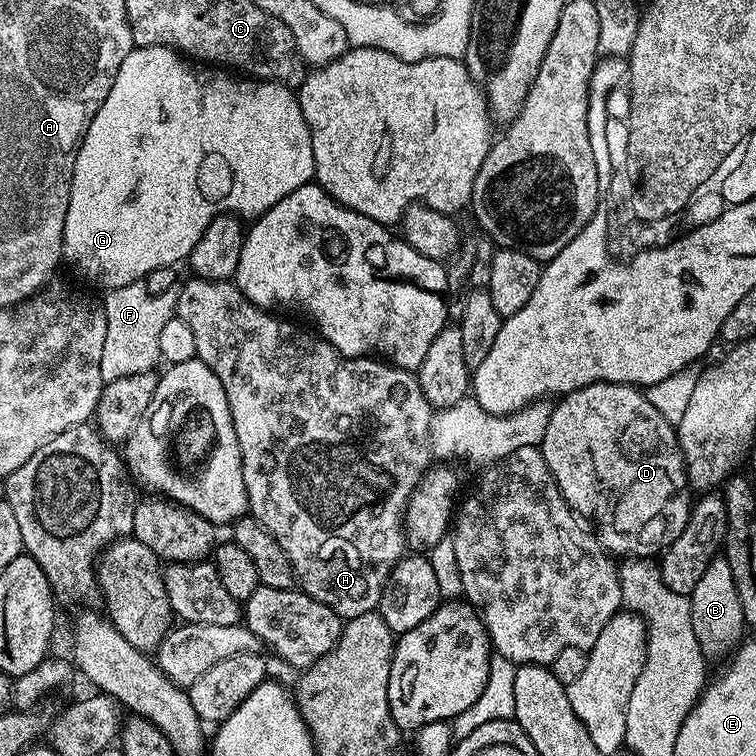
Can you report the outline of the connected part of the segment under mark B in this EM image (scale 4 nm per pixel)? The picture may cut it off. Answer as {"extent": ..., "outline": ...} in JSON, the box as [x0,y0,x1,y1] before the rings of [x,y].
{"extent":[688,558,746,658],"outline":[[[717,558],[708,563],[706,574],[698,578],[698,586],[694,586],[688,601],[694,638],[698,638],[698,646],[705,658],[727,657],[745,639],[746,625],[742,602],[738,602],[738,586],[734,586],[734,574],[730,574],[730,566],[724,559]]]}

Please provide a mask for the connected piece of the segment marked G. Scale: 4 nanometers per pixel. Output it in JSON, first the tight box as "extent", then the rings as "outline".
{"extent":[64,44,315,289],"outline":[[[152,44],[149,48],[133,47],[132,52],[126,54],[126,62],[122,62],[114,78],[114,86],[110,86],[110,94],[106,94],[106,102],[102,102],[98,114],[94,114],[74,162],[70,206],[66,206],[64,260],[72,263],[86,279],[101,284],[101,289],[130,286],[143,281],[150,270],[171,268],[179,265],[179,260],[180,263],[187,261],[190,250],[194,250],[194,242],[202,238],[202,230],[210,226],[215,216],[231,214],[241,218],[259,218],[278,202],[282,202],[286,194],[294,194],[294,190],[303,184],[313,183],[315,174],[312,135],[302,114],[297,93],[289,85],[280,84],[276,80],[241,78],[216,66],[201,66],[172,48],[163,48],[157,44]]]}

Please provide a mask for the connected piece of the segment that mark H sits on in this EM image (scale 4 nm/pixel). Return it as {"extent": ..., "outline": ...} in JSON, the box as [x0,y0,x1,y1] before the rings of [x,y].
{"extent":[175,278,434,621],"outline":[[[188,278],[183,284],[184,281],[178,288],[175,319],[190,326],[194,333],[197,357],[203,364],[210,366],[214,374],[218,374],[218,382],[222,382],[222,390],[226,390],[226,402],[230,418],[234,422],[234,434],[238,438],[238,450],[242,458],[242,478],[246,482],[250,515],[276,539],[278,546],[282,546],[286,558],[290,558],[294,566],[299,587],[310,598],[330,606],[330,610],[337,612],[345,621],[358,618],[358,614],[373,611],[380,603],[380,595],[384,592],[388,575],[400,561],[400,557],[405,555],[404,511],[408,508],[408,499],[412,492],[420,485],[420,479],[430,467],[428,431],[434,410],[430,402],[426,402],[426,394],[422,394],[417,373],[408,372],[379,358],[344,356],[315,331],[307,332],[306,329],[295,328],[284,320],[276,321],[271,311],[250,302],[250,298],[246,298],[246,294],[242,294],[242,290],[232,280]]]}

